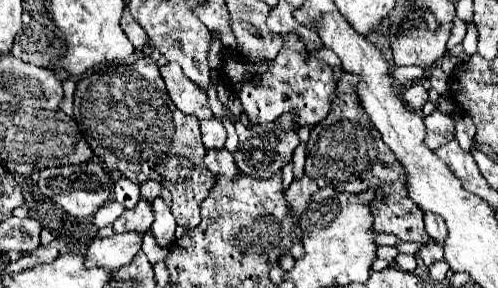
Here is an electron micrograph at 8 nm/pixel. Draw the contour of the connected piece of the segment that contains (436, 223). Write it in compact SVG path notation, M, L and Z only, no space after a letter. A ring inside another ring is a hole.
M430 212L424 214L424 224L426 224L426 232L430 238L434 238L438 244L444 244L446 240L446 226L444 220L440 216L434 216Z

